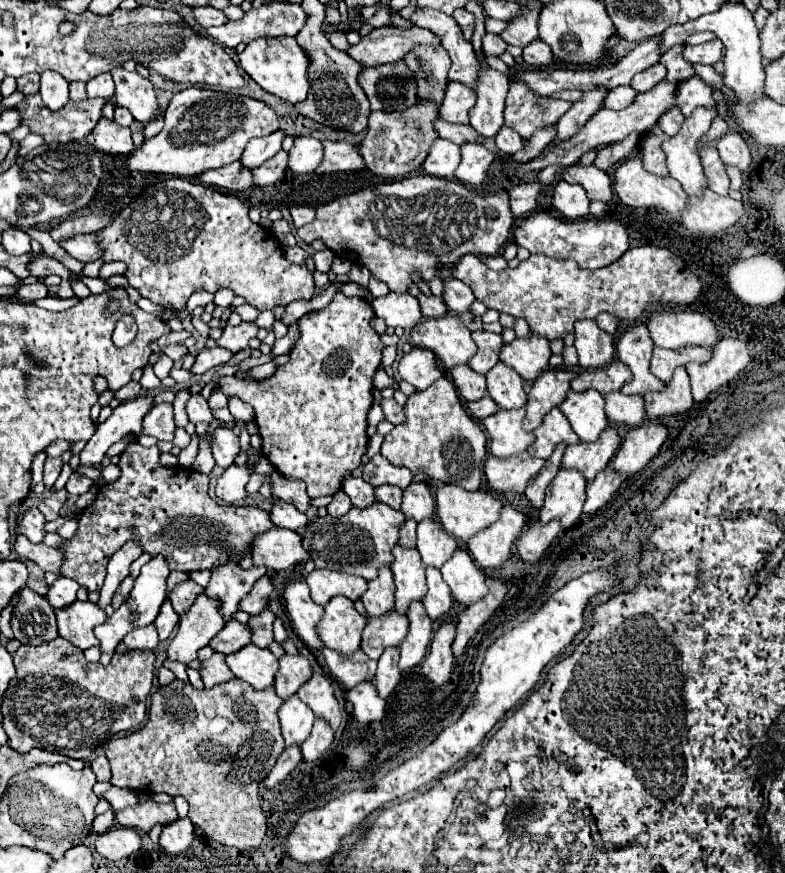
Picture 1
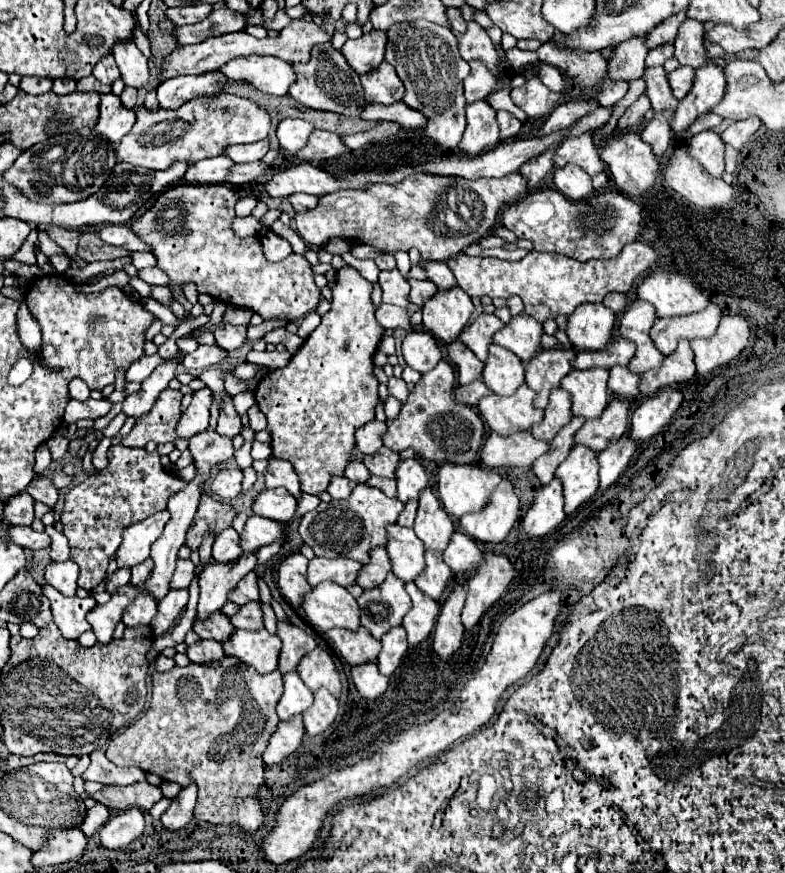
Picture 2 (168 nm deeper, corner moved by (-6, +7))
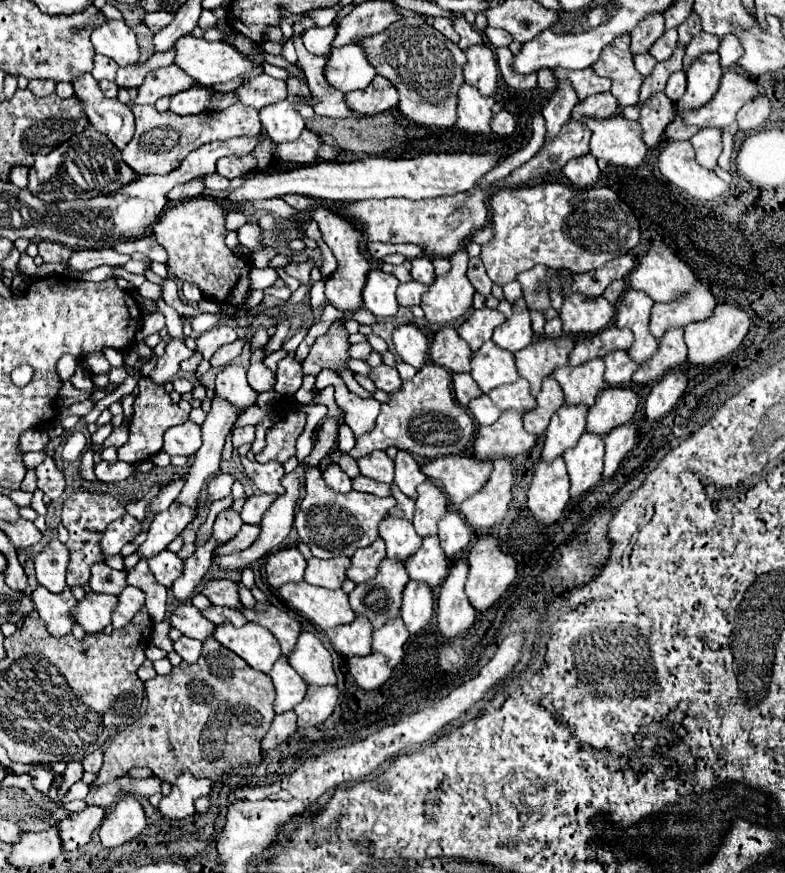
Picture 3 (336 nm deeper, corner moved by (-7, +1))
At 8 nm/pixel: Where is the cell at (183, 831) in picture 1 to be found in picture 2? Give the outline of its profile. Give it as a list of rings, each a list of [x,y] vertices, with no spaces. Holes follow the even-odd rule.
[[[190,784],[180,790],[180,794],[172,800],[170,808],[162,814],[162,824],[168,830],[180,830],[192,820],[192,812],[196,806],[196,786]]]

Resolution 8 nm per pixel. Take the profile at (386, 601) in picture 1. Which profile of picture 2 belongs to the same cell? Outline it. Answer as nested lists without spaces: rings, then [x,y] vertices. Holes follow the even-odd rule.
[[[376,546],[374,550],[370,550],[370,562],[366,562],[362,566],[362,572],[358,572],[356,584],[370,590],[374,586],[380,586],[388,572],[390,572],[390,558],[386,554],[386,548]]]

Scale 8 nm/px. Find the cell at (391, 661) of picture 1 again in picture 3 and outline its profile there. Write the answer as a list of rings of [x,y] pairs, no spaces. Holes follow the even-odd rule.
[[[401,618],[391,620],[391,624],[385,624],[383,628],[373,630],[373,652],[383,654],[387,658],[387,666],[395,668],[405,654],[403,646],[407,638],[409,638],[409,632],[403,620]]]

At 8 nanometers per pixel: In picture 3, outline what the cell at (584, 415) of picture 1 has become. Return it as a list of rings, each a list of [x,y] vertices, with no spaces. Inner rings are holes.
[[[591,360],[589,364],[581,366],[557,368],[553,372],[553,378],[561,384],[565,392],[565,402],[569,406],[585,404],[591,408],[601,390],[605,390],[603,372],[605,372],[603,360]]]

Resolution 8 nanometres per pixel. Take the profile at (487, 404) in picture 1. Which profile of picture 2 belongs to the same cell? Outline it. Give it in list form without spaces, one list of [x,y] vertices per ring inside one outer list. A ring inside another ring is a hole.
[[[474,380],[474,384],[470,382],[466,386],[456,386],[456,390],[454,390],[454,398],[466,406],[476,406],[480,398],[490,396],[490,394],[492,394],[492,390],[486,388],[486,384],[482,380]]]

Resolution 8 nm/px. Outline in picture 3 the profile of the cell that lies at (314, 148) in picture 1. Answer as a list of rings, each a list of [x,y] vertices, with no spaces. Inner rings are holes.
[[[283,100],[281,104],[261,108],[259,118],[275,144],[297,140],[305,128],[303,118],[293,110],[293,106],[287,100]]]

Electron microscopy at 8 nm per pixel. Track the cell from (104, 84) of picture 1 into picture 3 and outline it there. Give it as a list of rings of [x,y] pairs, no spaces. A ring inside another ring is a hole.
[[[97,54],[95,56],[95,68],[93,68],[93,78],[95,80],[115,80],[115,72],[117,72],[117,64],[111,60],[111,58],[107,58],[107,56],[103,56],[103,54]]]

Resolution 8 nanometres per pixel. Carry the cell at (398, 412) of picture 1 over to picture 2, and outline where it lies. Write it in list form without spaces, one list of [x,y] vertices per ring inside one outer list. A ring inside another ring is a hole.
[[[390,376],[390,380],[388,380],[388,392],[394,398],[398,398],[400,402],[404,402],[408,398],[408,386],[406,386],[406,382],[402,378],[396,378],[396,376]]]

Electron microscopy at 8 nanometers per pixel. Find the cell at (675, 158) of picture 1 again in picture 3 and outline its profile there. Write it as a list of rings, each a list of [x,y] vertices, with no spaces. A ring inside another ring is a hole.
[[[713,52],[699,56],[699,60],[693,62],[693,66],[685,74],[687,74],[687,92],[677,102],[677,110],[681,114],[703,108],[717,94],[723,76],[719,66],[719,54]]]

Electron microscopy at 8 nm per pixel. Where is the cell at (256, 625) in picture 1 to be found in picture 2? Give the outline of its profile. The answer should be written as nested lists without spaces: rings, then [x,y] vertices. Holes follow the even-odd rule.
[[[246,602],[240,606],[236,614],[230,616],[230,622],[234,628],[246,628],[246,630],[262,630],[262,610],[260,602]]]

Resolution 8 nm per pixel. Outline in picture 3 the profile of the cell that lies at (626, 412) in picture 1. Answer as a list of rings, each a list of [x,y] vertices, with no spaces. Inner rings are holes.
[[[611,352],[605,360],[605,382],[609,386],[627,386],[631,382],[631,376],[637,372],[637,364],[631,362],[627,352]]]

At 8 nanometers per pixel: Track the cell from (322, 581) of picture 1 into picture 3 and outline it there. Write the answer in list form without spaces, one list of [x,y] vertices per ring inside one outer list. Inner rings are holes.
[[[345,556],[331,558],[331,560],[319,560],[311,558],[307,560],[307,570],[305,570],[305,582],[313,586],[323,586],[323,588],[341,588],[341,584],[347,578],[347,568],[351,566],[351,560]]]

